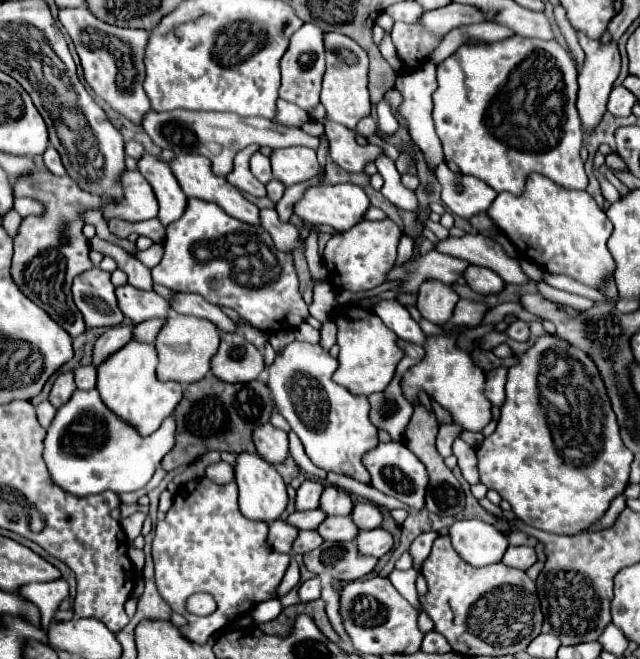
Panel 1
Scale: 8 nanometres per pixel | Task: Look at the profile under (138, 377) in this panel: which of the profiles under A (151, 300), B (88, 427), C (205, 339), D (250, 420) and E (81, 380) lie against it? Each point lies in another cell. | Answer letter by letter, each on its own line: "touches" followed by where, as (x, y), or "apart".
A: apart
B: touches (126, 421)
C: touches (156, 367)
D: touches (178, 401)
E: touches (96, 377)

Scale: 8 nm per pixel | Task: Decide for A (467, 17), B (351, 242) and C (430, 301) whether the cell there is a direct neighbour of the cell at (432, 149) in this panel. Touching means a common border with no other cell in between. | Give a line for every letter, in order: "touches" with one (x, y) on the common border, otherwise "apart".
A: touches (413, 70)
B: apart
C: apart

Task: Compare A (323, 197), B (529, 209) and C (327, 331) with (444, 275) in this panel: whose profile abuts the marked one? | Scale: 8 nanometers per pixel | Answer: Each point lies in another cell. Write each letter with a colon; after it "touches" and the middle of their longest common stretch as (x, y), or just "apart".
A: apart
B: apart
C: apart

